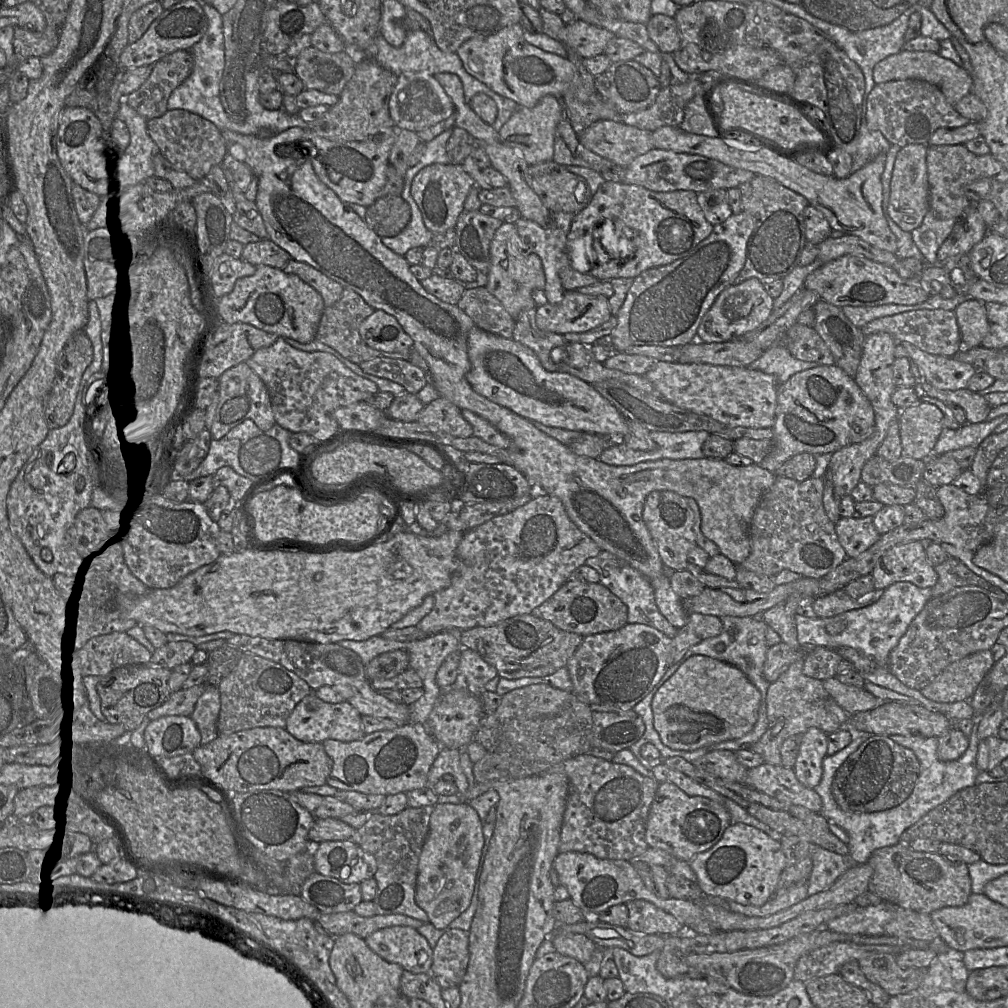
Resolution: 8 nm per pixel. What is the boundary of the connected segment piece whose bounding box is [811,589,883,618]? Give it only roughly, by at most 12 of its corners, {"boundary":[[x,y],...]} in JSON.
{"boundary":[[843,589],[813,599],[818,618],[829,618],[873,604],[883,590],[854,600]]}

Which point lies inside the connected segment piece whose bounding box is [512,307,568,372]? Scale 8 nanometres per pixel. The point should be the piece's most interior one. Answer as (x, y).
(526, 332)

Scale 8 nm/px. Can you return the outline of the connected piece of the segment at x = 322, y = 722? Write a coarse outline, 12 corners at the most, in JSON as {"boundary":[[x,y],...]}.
{"boundary":[[312,693],[286,729],[307,743],[361,740],[361,714],[349,702]]}

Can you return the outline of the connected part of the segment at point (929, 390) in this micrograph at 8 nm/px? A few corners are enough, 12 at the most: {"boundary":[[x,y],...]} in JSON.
{"boundary":[[919,379],[921,395],[960,406],[969,423],[987,420],[992,406],[967,388],[940,390]]}

